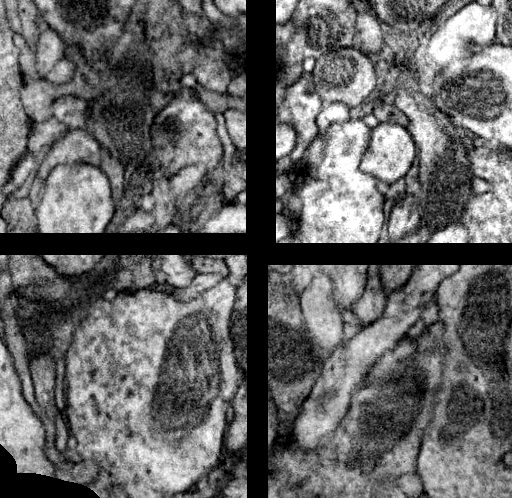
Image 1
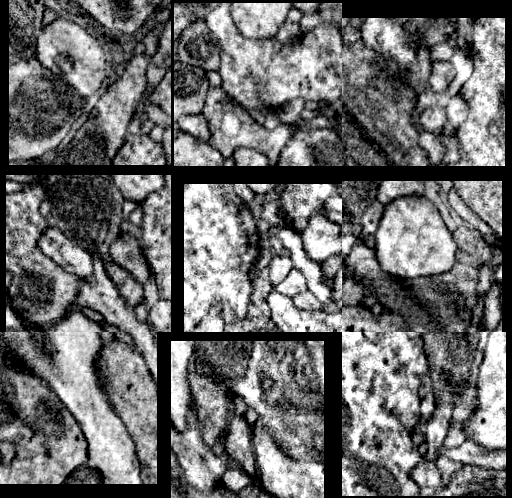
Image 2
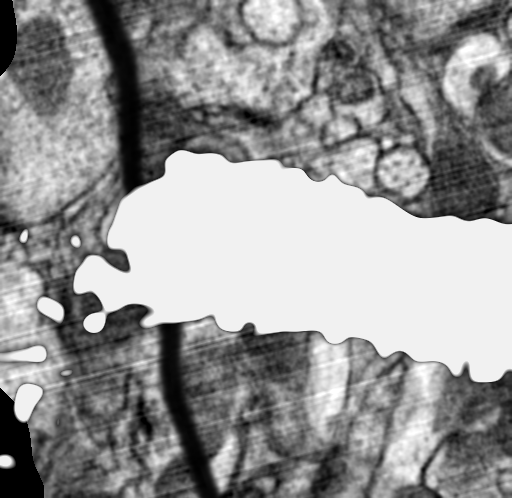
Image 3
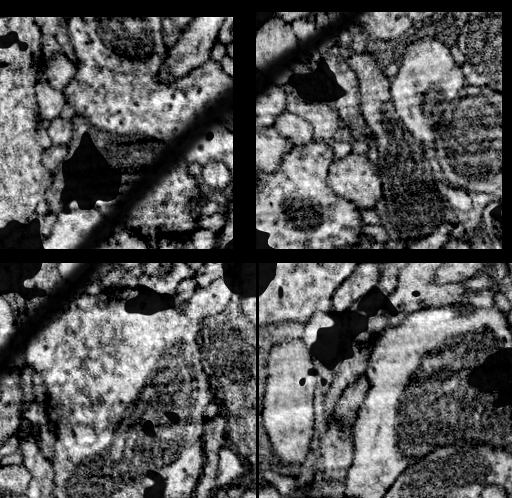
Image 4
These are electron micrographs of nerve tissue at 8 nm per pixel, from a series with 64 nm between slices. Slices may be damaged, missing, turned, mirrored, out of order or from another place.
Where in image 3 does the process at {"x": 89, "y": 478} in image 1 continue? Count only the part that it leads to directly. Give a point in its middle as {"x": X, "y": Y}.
{"x": 117, "y": 480}

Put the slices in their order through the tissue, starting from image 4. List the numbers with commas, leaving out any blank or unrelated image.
4, 3, 2, 1

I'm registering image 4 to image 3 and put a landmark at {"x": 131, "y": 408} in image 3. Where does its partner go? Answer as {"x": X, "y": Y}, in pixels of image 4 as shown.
{"x": 37, "y": 404}

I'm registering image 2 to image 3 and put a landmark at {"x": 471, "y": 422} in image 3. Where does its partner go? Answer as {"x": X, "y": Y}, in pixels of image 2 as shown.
{"x": 43, "y": 395}

